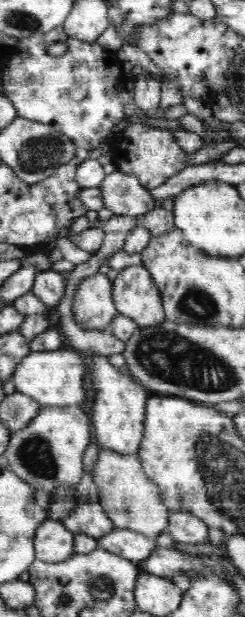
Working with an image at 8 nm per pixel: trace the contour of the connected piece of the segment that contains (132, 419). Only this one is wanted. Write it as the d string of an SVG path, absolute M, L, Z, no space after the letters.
M107 355L91 357L91 386L95 390L92 428L99 447L119 455L136 455L146 431L146 404L150 399L148 389L141 386L126 369L113 366Z

